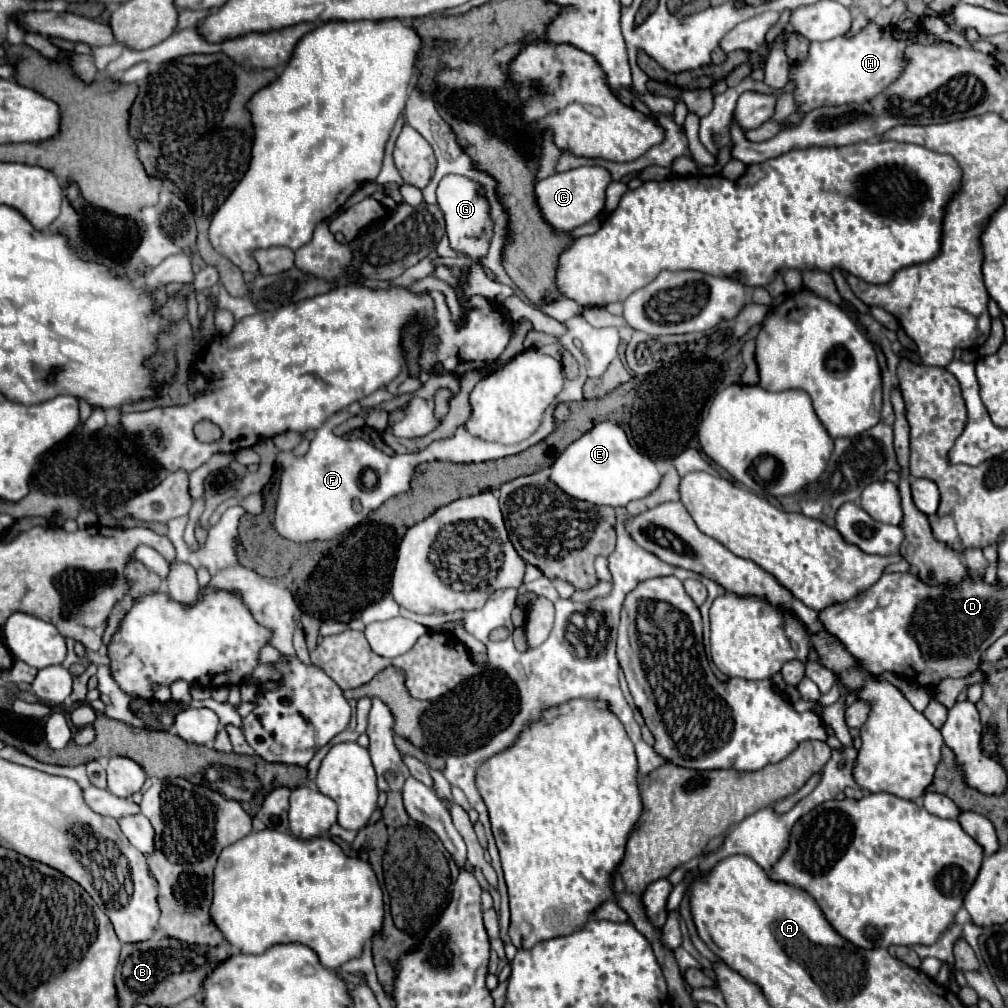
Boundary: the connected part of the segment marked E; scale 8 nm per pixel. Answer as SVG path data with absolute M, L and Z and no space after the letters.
M604 420L588 430L582 438L572 442L556 458L550 480L554 480L554 484L578 500L624 508L628 502L654 492L662 480L662 474L658 472L654 458L640 454L630 444L624 428L618 422Z

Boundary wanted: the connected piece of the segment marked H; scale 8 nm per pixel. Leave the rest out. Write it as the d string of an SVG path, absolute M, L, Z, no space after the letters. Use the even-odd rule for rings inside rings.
M874 24L866 26L858 36L846 38L838 36L828 42L812 42L808 60L800 66L790 68L790 76L796 80L796 102L800 112L810 112L810 108L830 106L830 104L848 104L858 100L868 100L876 96L902 72L902 48L910 42L934 44L938 42L934 36L918 32L898 32L898 30L882 30ZM850 52L850 54L846 54Z

